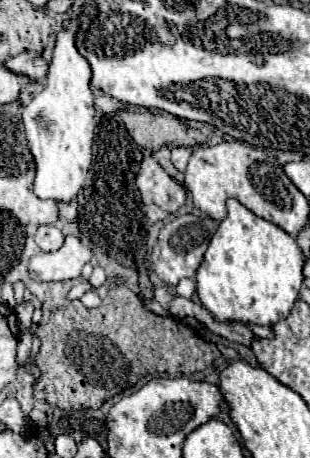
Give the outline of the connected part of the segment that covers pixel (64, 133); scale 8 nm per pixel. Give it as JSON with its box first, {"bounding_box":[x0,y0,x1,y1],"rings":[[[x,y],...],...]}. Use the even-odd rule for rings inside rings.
{"bounding_box":[23,20,95,202],"rings":[[[71,20],[65,24],[65,30],[59,32],[47,72],[47,86],[23,110],[29,150],[37,164],[33,192],[43,200],[55,202],[71,202],[79,196],[79,192],[85,188],[87,172],[93,160],[91,150],[95,138],[95,110],[93,94],[89,90],[91,68],[75,48],[77,30],[79,20]]]}

